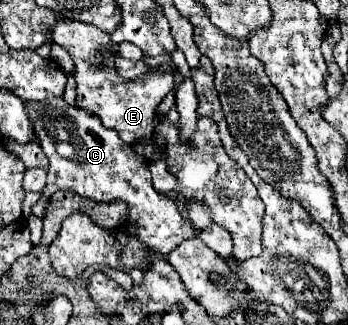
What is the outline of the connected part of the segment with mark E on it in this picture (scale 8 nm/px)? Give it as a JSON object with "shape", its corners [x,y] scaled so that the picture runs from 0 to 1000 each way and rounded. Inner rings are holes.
{"shape":[[[175,55],[152,80],[152,129],[181,142],[216,191],[216,252],[221,252],[221,320],[250,345],[290,363],[302,394],[336,400],[348,431],[365,443],[428,431],[445,394],[445,332],[463,320],[474,289],[497,277],[497,228],[445,222],[422,240],[359,252],[330,222],[319,111],[290,98],[261,74]]]}

